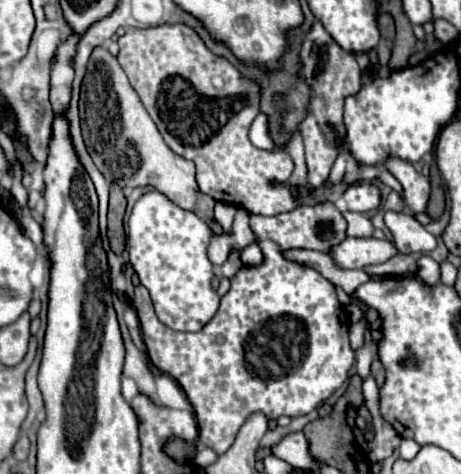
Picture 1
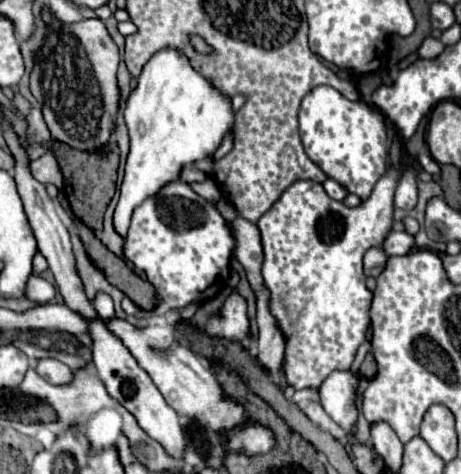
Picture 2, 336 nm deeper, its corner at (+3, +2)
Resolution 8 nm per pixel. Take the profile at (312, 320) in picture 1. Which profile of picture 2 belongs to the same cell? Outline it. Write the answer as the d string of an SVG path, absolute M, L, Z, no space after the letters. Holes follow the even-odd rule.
M399 138L391 146L391 168L375 184L371 196L361 202L361 206L349 208L343 202L329 198L321 184L299 180L291 184L283 196L265 212L257 228L261 232L263 244L263 282L269 290L269 312L273 314L283 338L285 338L285 360L283 372L287 384L295 390L311 388L317 390L321 382L335 370L349 370L357 354L357 348L365 342L365 332L369 326L369 302L371 292L365 286L363 276L363 254L385 240L385 234L391 230L393 216L393 194L399 182L403 144Z

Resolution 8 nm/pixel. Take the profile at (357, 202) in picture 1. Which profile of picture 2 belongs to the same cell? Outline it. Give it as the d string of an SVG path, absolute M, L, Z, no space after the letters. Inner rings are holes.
M327 178L327 180L323 182L323 188L325 188L325 192L327 192L333 200L339 200L339 202L343 202L343 200L345 200L345 196L349 194L349 192L347 192L347 188L345 188L345 186L341 186L339 182L335 182L333 178Z

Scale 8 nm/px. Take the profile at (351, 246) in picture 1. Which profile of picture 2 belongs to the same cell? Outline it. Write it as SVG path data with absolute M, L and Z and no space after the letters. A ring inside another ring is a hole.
M389 232L385 242L381 244L381 248L385 250L385 254L389 256L401 256L401 254L407 254L411 252L413 248L413 236L407 234L407 232Z

